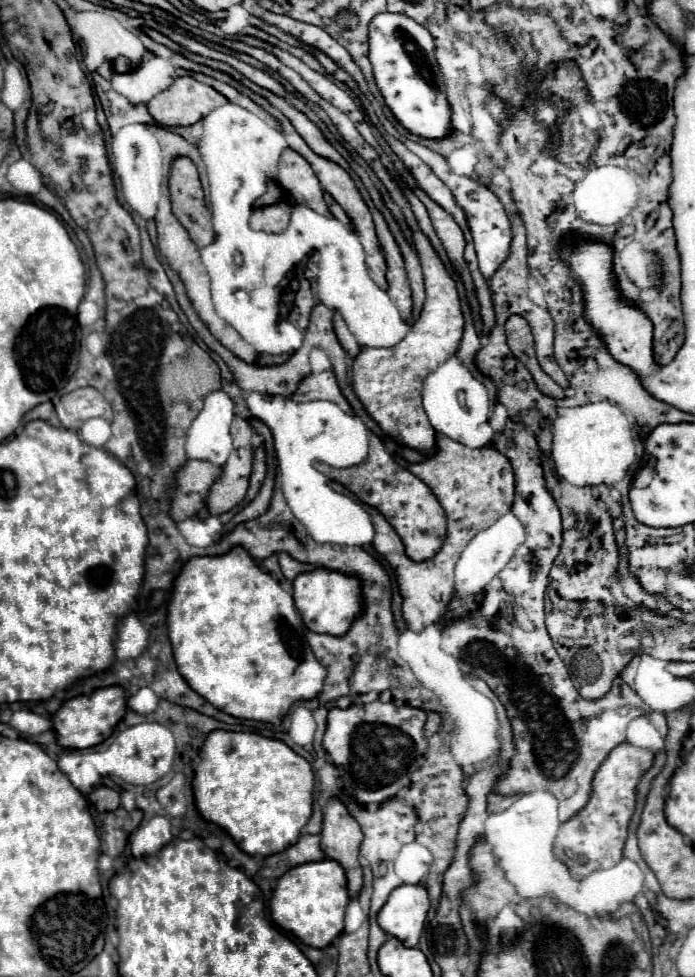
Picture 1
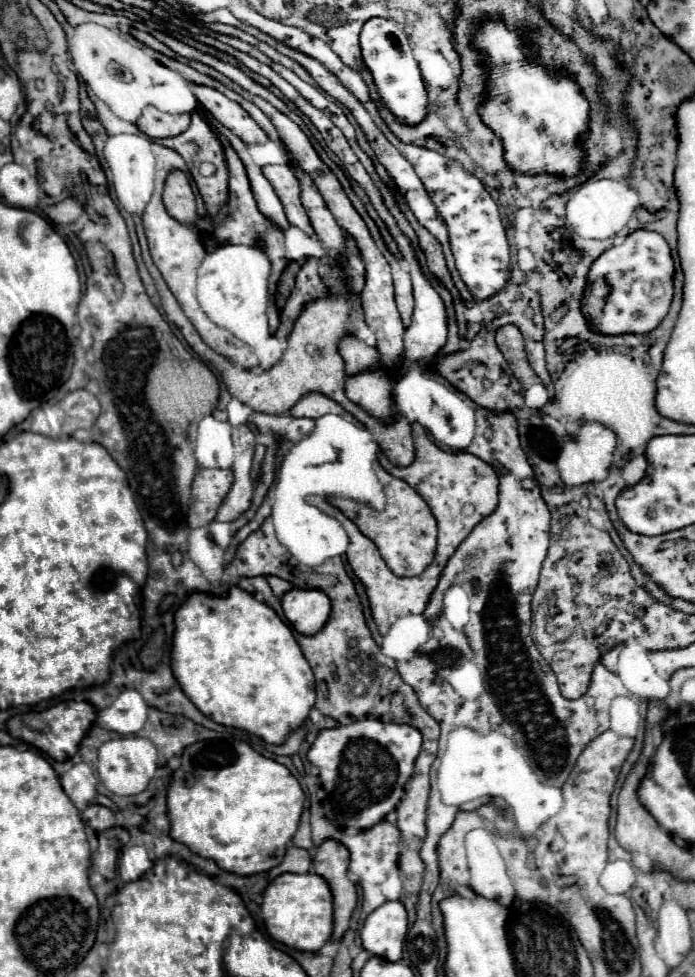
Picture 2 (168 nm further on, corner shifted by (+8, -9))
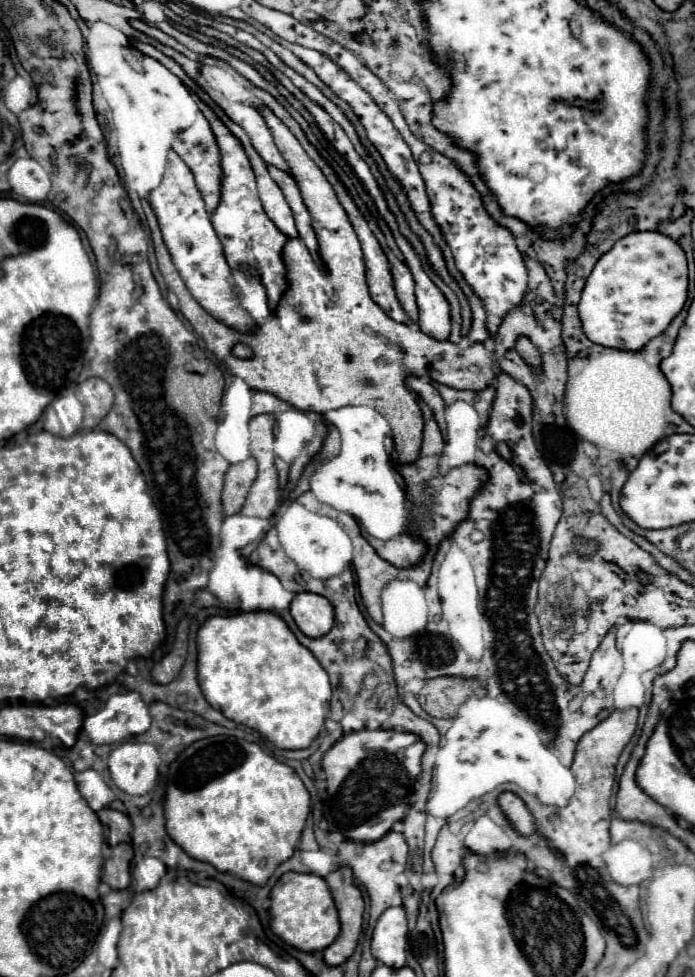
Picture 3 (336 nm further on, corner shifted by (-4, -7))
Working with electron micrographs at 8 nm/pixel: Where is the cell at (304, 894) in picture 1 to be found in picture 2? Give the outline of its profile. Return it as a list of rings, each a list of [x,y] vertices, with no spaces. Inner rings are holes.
[[[283,873],[265,889],[261,915],[267,933],[275,941],[299,951],[319,951],[331,939],[333,931],[333,899],[329,885],[317,873]]]

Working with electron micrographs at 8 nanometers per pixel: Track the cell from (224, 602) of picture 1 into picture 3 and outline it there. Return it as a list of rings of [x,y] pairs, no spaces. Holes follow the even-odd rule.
[[[249,611],[241,615],[213,615],[197,631],[197,671],[207,703],[227,719],[257,729],[279,749],[305,749],[319,735],[331,701],[329,677],[315,655],[303,647],[287,623],[271,611]]]

